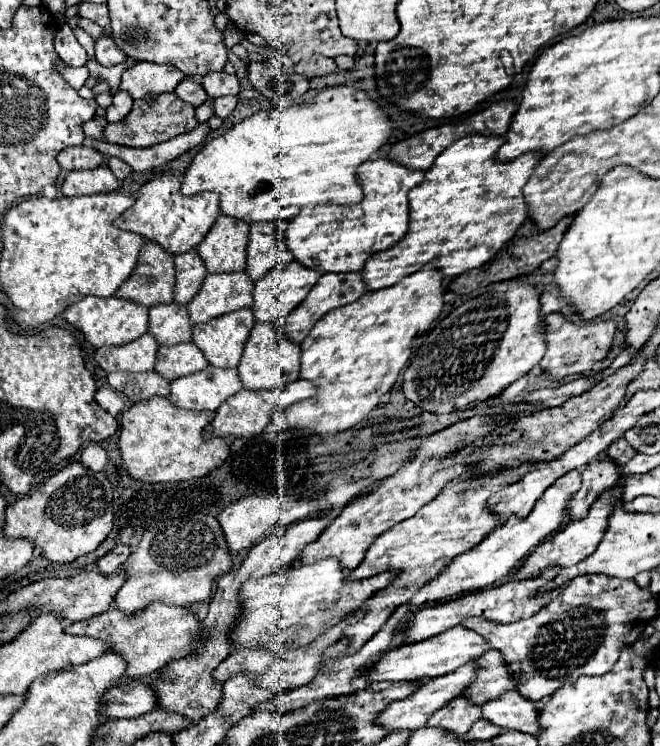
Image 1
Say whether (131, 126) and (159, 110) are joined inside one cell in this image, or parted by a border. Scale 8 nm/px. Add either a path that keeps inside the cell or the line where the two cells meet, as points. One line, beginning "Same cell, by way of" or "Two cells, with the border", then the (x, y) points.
Same cell, by way of (152, 112)

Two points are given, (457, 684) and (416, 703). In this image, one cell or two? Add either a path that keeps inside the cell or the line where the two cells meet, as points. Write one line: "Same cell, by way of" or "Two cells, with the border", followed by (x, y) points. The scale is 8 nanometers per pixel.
Same cell, by way of (447, 690)

